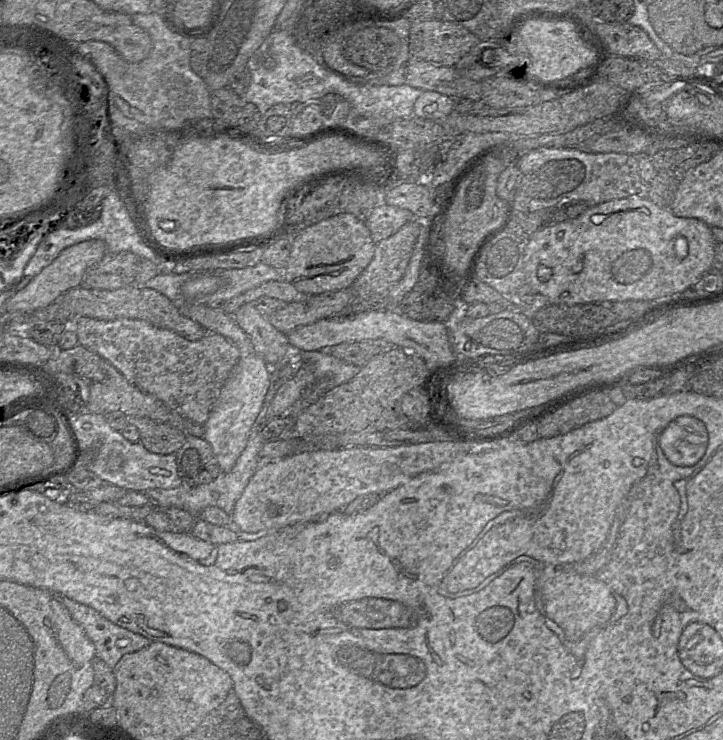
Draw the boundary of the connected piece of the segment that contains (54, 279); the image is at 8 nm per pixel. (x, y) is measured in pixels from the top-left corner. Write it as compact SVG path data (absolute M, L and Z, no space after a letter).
M88 240L64 249L54 261L42 269L21 290L17 291L4 304L8 312L35 311L42 309L55 301L71 289L82 286L84 276L89 268L99 263L107 253L107 247L101 240Z

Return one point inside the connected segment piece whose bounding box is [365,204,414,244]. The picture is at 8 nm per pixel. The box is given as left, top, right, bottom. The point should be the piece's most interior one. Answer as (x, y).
(385, 220)

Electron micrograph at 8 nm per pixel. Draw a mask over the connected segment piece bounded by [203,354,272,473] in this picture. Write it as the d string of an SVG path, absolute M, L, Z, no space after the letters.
M257 354L242 355L223 384L206 423L203 438L210 444L221 472L229 472L245 449L272 381L272 368Z

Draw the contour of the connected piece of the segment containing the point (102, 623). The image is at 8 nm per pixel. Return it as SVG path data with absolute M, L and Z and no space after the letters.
M60 597L73 620L84 630L95 646L95 656L114 668L121 657L127 653L147 647L151 641L140 634L133 633L106 619L95 609Z

